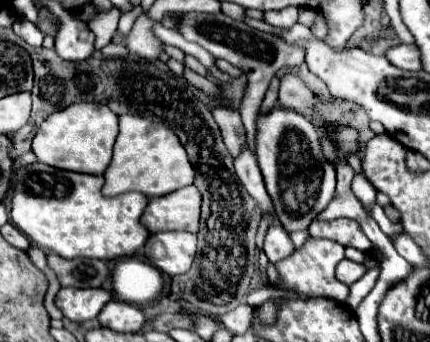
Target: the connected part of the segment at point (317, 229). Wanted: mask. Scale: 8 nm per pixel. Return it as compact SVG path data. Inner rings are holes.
M315 219L309 225L309 233L313 237L325 237L325 239L337 241L343 247L363 249L365 253L371 253L371 259L365 265L367 267L379 265L379 261L377 261L379 259L379 251L365 237L365 233L361 231L361 225L357 221L353 221L353 219L331 219L331 221L319 221L319 219Z

